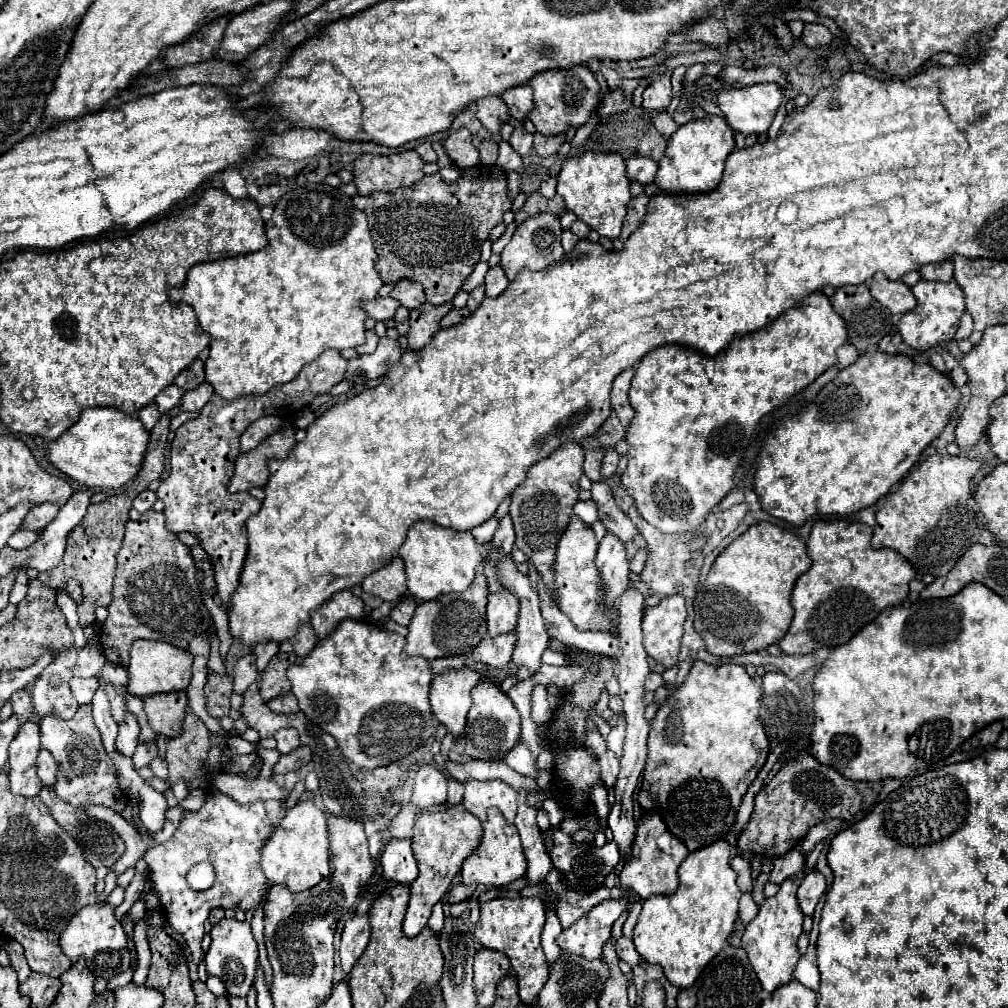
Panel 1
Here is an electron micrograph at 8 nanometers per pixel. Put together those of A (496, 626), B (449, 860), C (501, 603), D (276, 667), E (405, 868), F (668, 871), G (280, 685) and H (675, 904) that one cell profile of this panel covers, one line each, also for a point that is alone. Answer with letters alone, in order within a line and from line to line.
A C
B
D G
E
F
H

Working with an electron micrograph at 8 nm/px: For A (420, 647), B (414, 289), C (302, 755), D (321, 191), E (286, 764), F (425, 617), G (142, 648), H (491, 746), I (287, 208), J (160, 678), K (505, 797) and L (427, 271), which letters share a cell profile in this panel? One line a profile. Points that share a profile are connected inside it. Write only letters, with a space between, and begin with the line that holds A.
A F
B
C E
D I
G J
H
K
L

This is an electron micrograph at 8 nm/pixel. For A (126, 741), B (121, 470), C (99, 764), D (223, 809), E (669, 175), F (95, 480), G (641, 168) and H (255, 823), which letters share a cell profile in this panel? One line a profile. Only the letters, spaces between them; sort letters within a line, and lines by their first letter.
A
B F
C
D H
E
G

